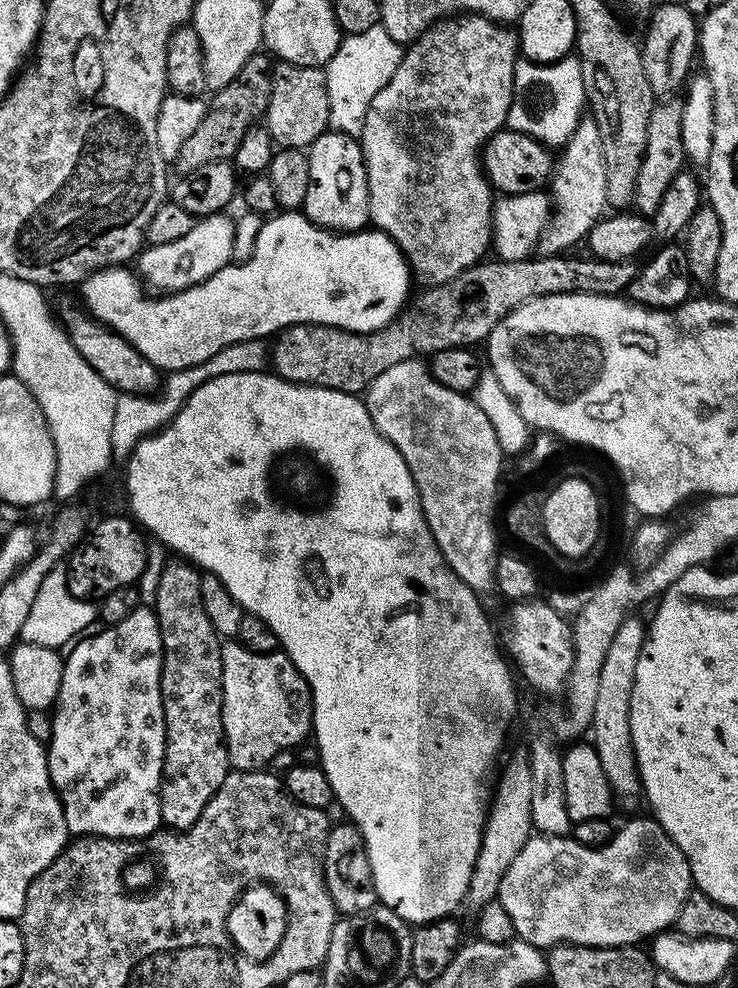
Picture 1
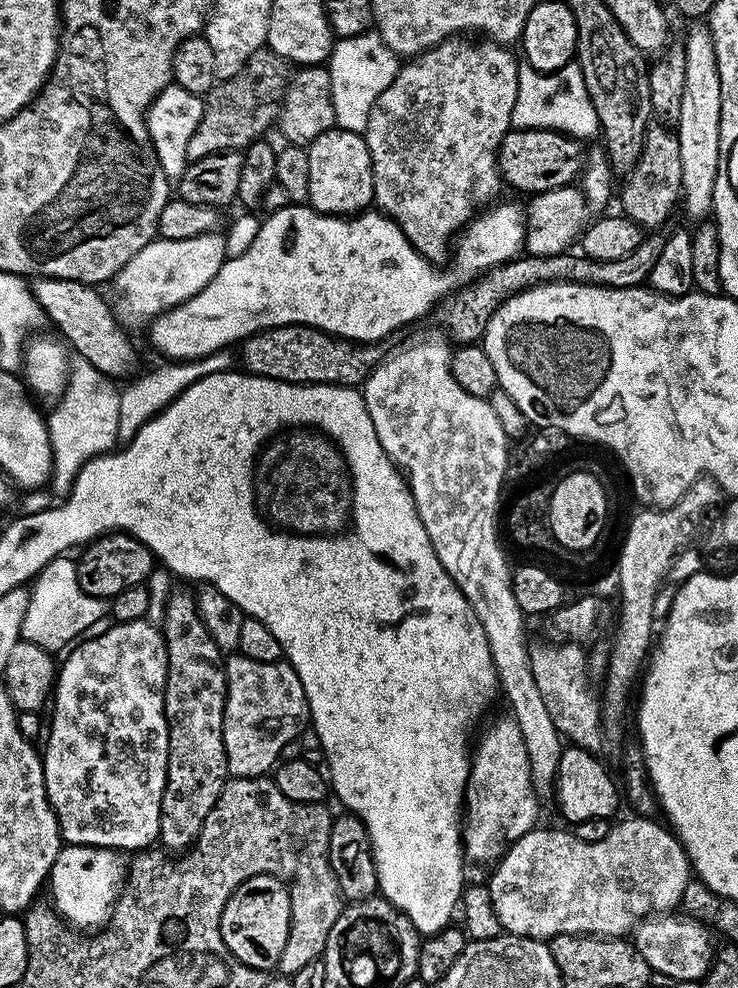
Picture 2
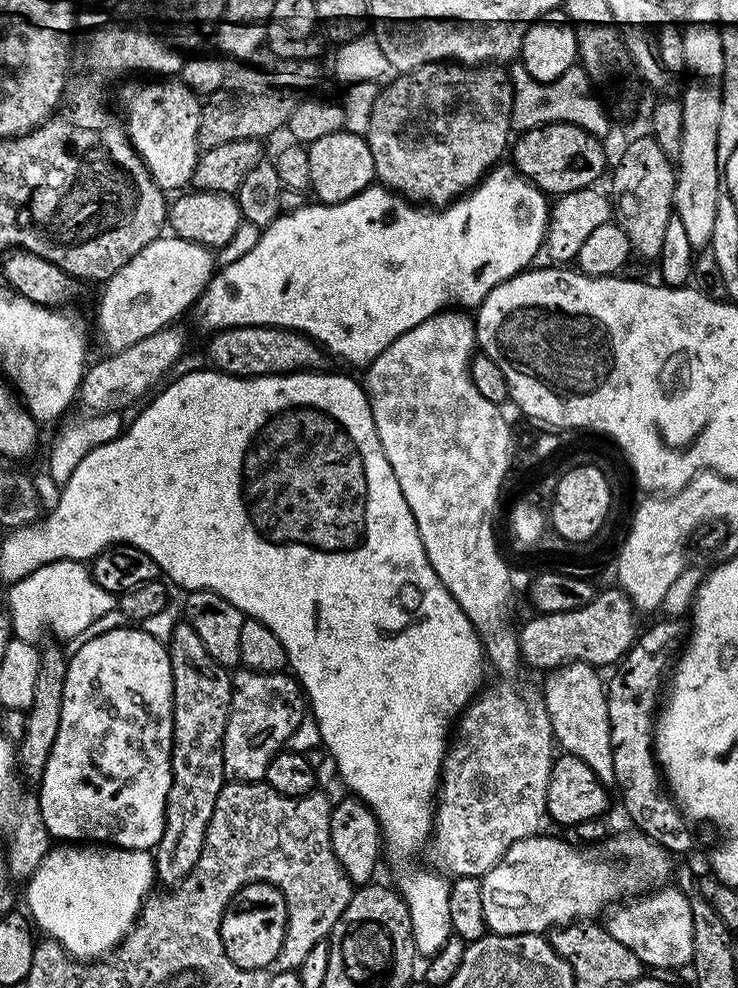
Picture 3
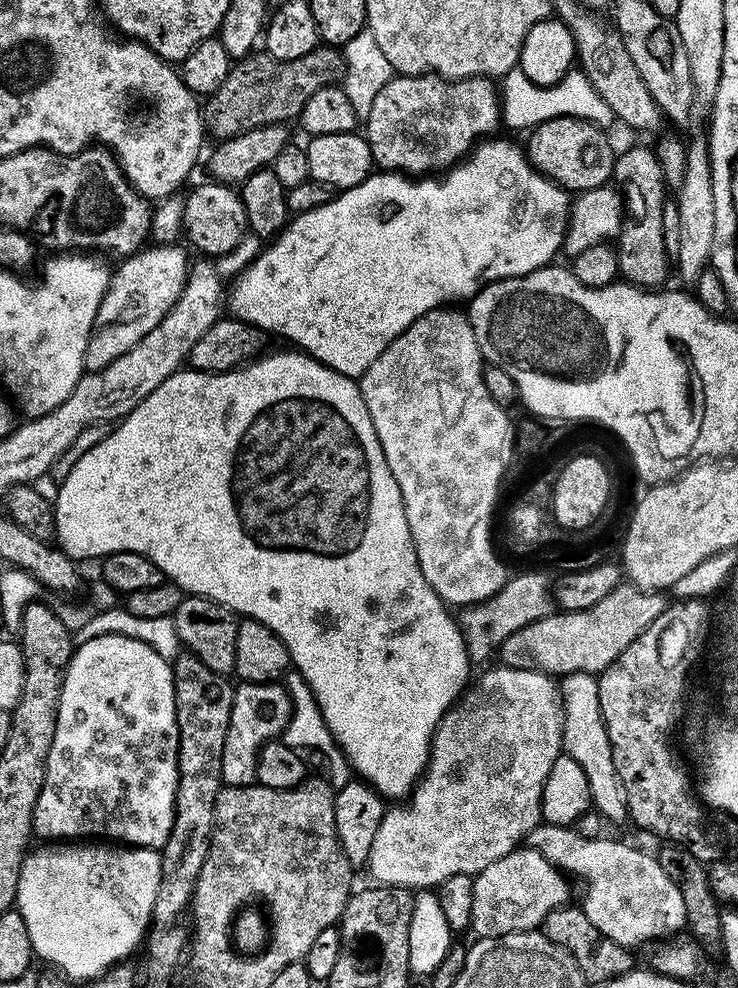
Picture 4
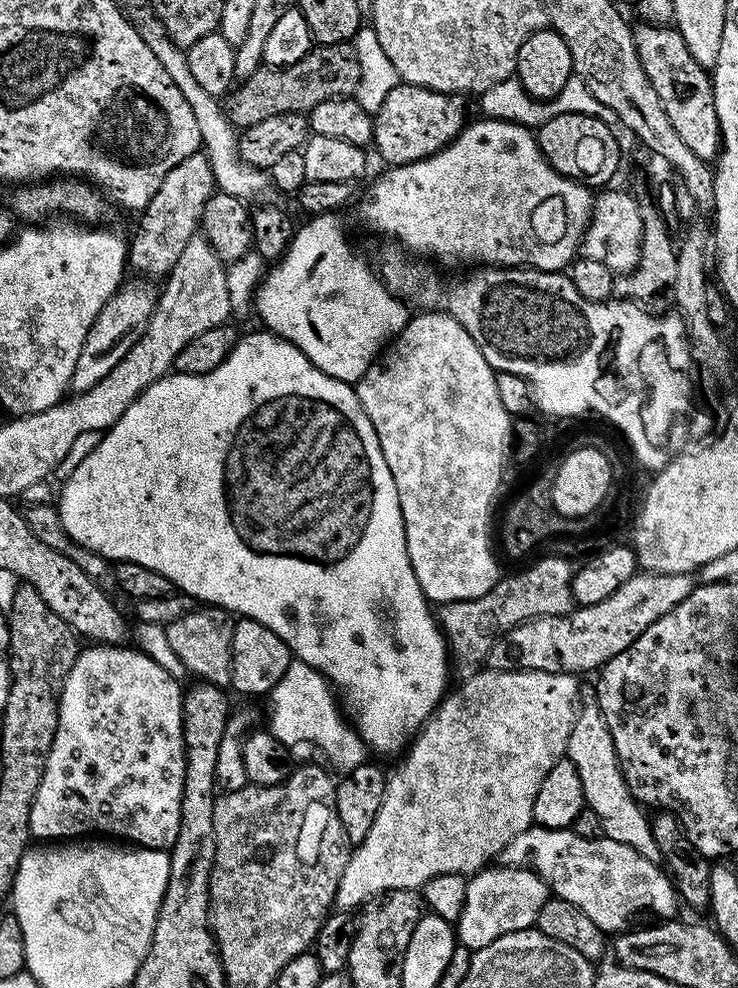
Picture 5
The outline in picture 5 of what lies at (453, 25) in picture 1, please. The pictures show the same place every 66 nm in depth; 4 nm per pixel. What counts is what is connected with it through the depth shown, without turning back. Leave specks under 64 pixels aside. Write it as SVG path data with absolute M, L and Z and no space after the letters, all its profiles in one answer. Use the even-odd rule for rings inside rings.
M403 82L396 84L374 114L374 149L388 166L409 164L433 156L466 127L464 100L463 95L447 96L445 92L435 92L422 86Z

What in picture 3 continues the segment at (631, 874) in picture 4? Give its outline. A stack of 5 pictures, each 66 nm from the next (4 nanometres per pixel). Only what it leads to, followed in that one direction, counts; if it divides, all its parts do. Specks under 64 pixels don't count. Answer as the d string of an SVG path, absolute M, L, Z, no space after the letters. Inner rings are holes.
M661 886L633 899L629 904L632 904L629 908L616 906L607 913L608 932L618 938L622 946L634 950L634 954L638 954L640 961L649 969L687 969L694 954L694 914L690 910L689 897L679 887Z

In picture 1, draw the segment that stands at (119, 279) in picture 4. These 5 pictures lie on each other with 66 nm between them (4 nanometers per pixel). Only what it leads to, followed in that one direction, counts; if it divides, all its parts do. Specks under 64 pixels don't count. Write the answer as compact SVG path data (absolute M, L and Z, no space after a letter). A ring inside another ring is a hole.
M217 214L197 219L196 225L178 242L153 244L145 247L138 257L138 275L149 289L160 294L180 292L213 276L218 270L233 263L236 221L228 214Z

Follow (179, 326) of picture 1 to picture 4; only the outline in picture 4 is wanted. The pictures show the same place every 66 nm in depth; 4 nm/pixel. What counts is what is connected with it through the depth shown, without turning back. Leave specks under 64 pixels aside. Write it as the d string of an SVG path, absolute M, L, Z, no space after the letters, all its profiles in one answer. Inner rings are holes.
M484 138L473 147L470 155L459 164L447 169L436 178L413 178L411 175L395 170L376 170L368 175L358 186L345 188L339 194L333 195L324 205L293 215L271 241L272 248L265 247L249 262L248 267L231 281L226 292L226 308L235 319L245 320L248 324L261 328L265 334L272 332L289 340L289 345L309 355L319 364L333 368L338 374L359 378L364 371L379 358L409 326L418 318L441 306L452 306L461 300L467 302L487 284L496 280L505 280L515 276L525 276L539 268L547 268L557 255L561 255L564 246L564 233L570 219L570 196L567 191L547 180L542 173L532 167L525 149L520 148L512 140L496 140Z

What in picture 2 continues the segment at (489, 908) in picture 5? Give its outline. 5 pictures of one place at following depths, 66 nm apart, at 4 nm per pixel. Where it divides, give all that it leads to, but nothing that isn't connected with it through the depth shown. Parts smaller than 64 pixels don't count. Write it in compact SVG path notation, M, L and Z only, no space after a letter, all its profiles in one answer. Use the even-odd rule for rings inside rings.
M637 815L631 819L621 824L613 823L610 834L606 834L602 842L582 842L575 831L563 832L560 828L543 826L511 841L499 857L500 865L486 880L490 902L494 904L494 914L498 914L501 929L514 936L528 936L545 942L562 934L624 938L649 916L671 913L694 876L688 855L663 823L655 824L655 819Z

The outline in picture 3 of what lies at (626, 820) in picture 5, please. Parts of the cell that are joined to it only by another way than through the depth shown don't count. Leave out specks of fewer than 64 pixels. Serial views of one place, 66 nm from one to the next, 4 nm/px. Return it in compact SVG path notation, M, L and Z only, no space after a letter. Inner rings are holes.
M575 660L551 669L544 680L542 703L550 718L553 741L561 753L582 758L605 786L615 785L614 750L610 746L610 710L605 681L593 665Z

